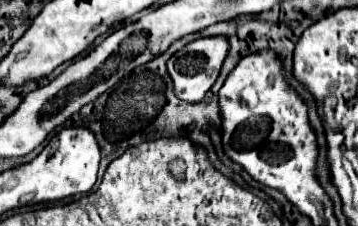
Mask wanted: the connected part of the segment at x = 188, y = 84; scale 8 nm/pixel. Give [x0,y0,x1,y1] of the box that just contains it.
[166,37,228,103]

